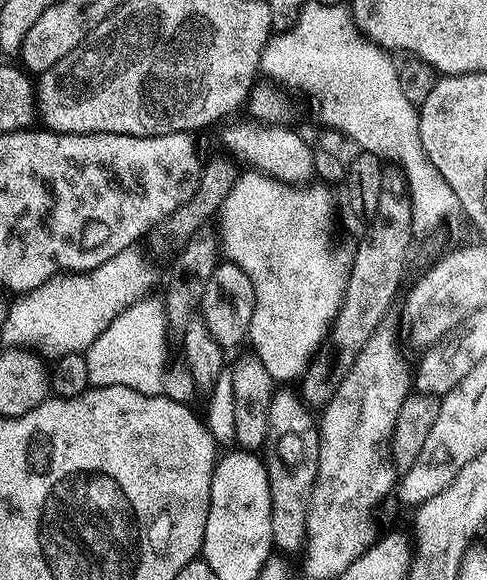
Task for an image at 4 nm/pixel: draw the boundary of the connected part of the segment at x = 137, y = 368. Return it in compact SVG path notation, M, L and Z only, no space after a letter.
M148 297L138 299L125 313L121 313L93 341L85 354L89 361L89 381L91 387L108 387L125 385L137 389L137 393L162 395L163 374L167 371L167 323L169 311L159 299Z

